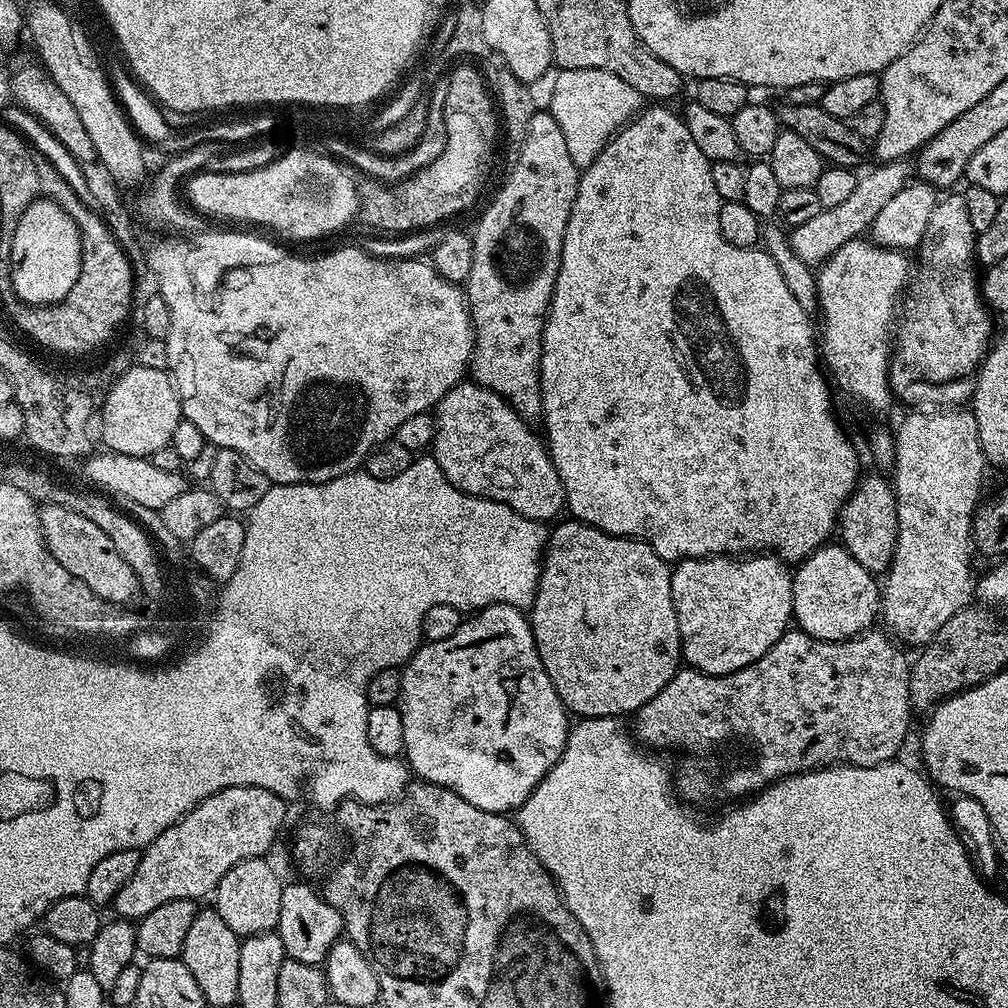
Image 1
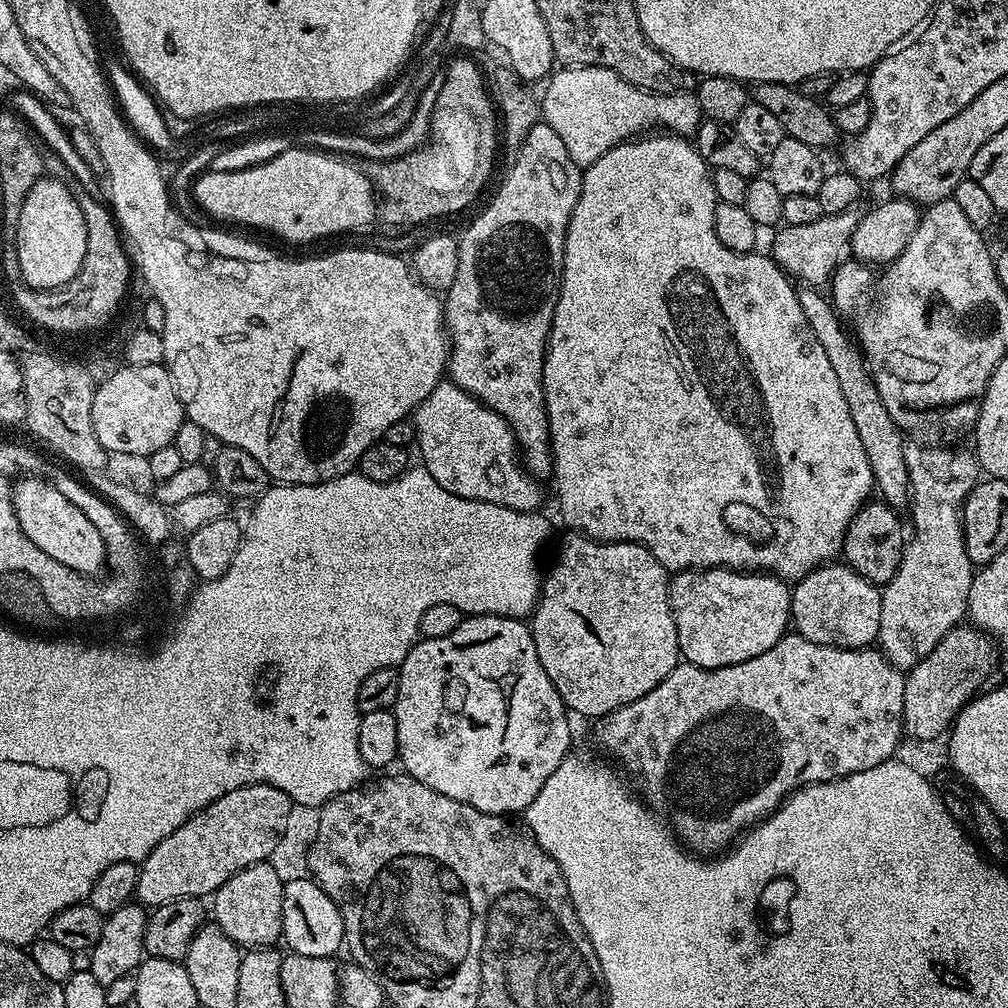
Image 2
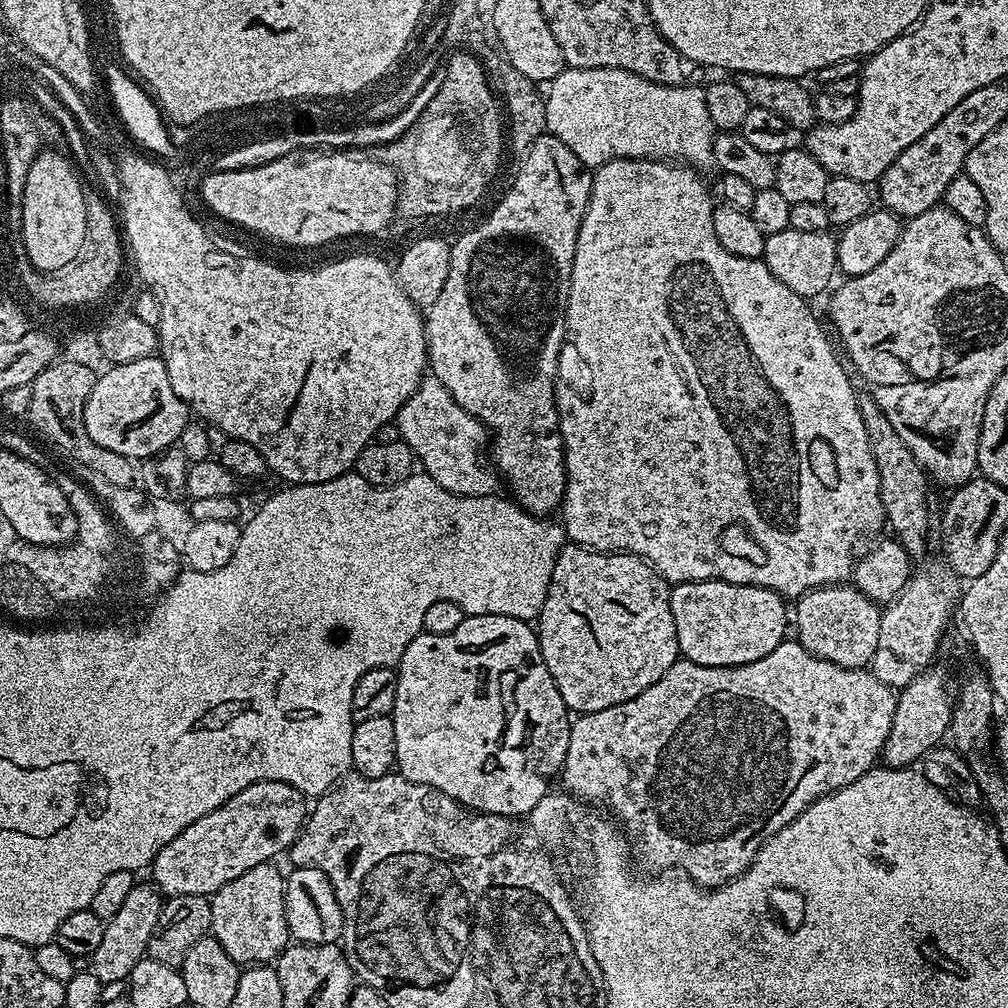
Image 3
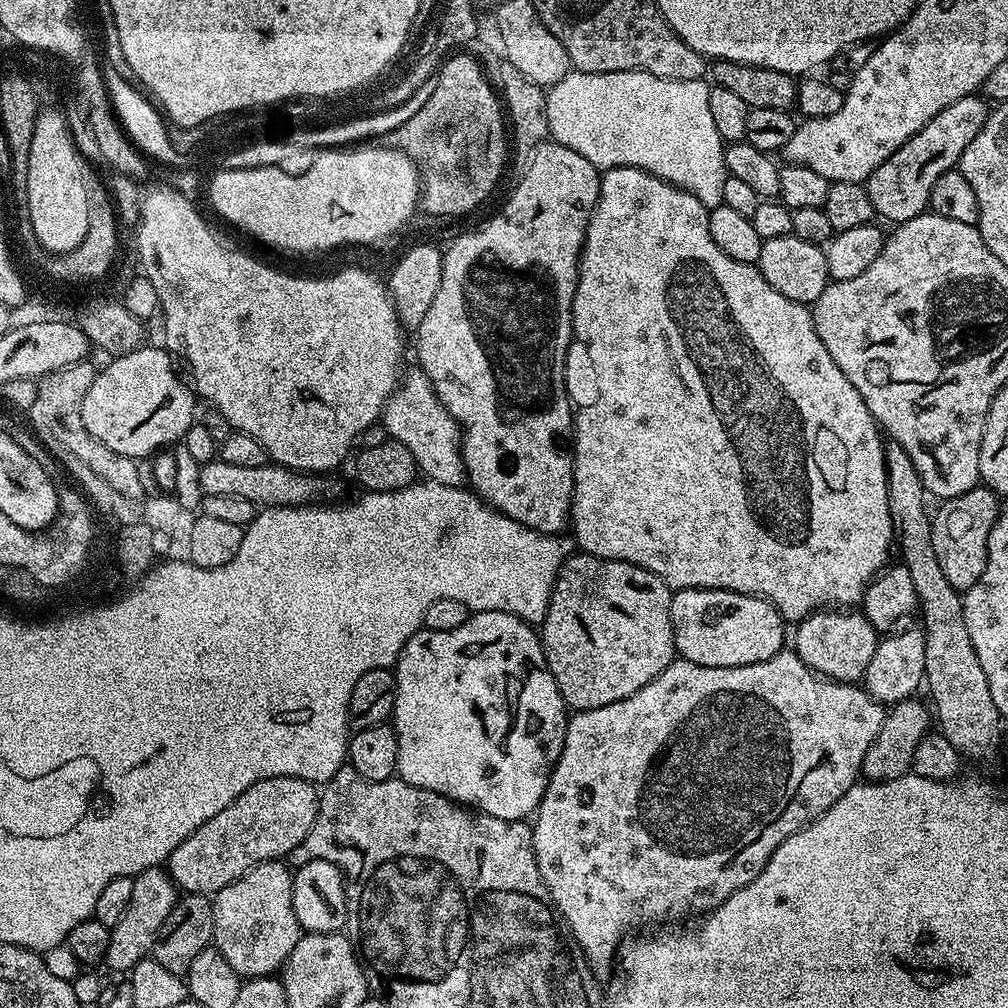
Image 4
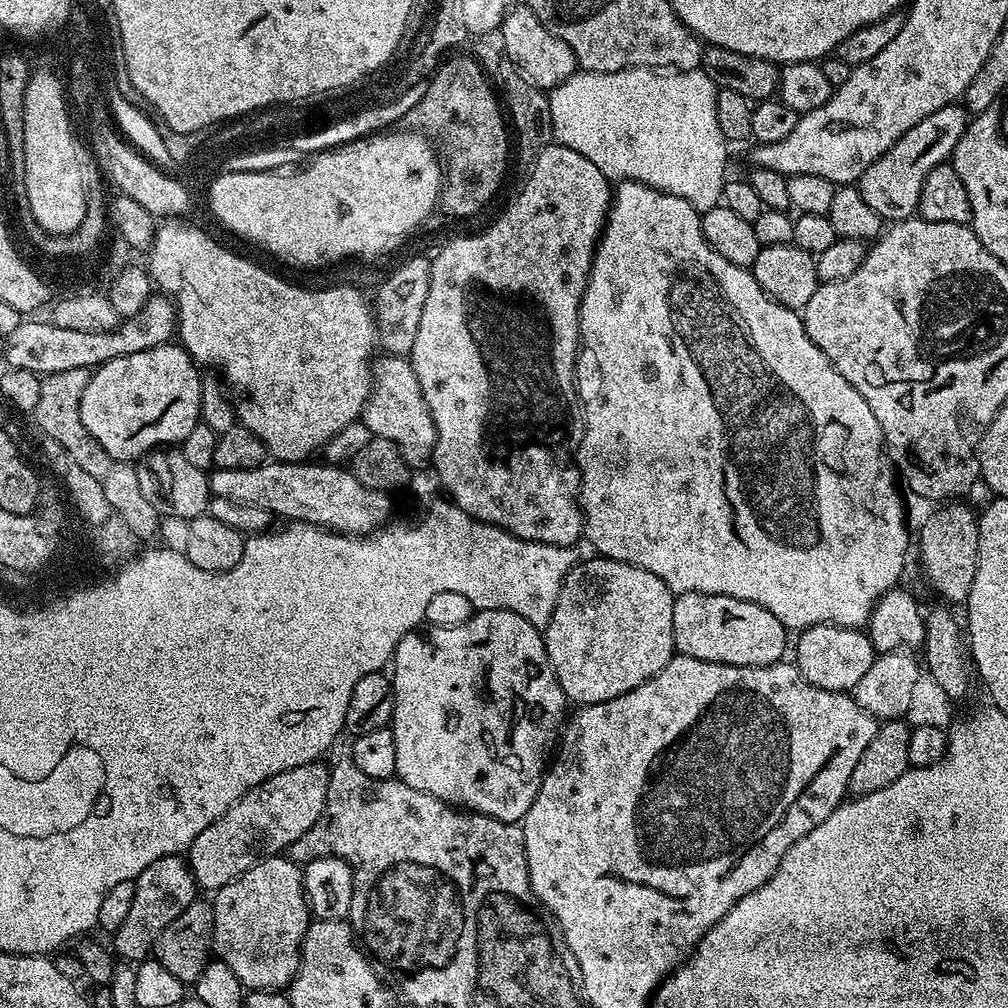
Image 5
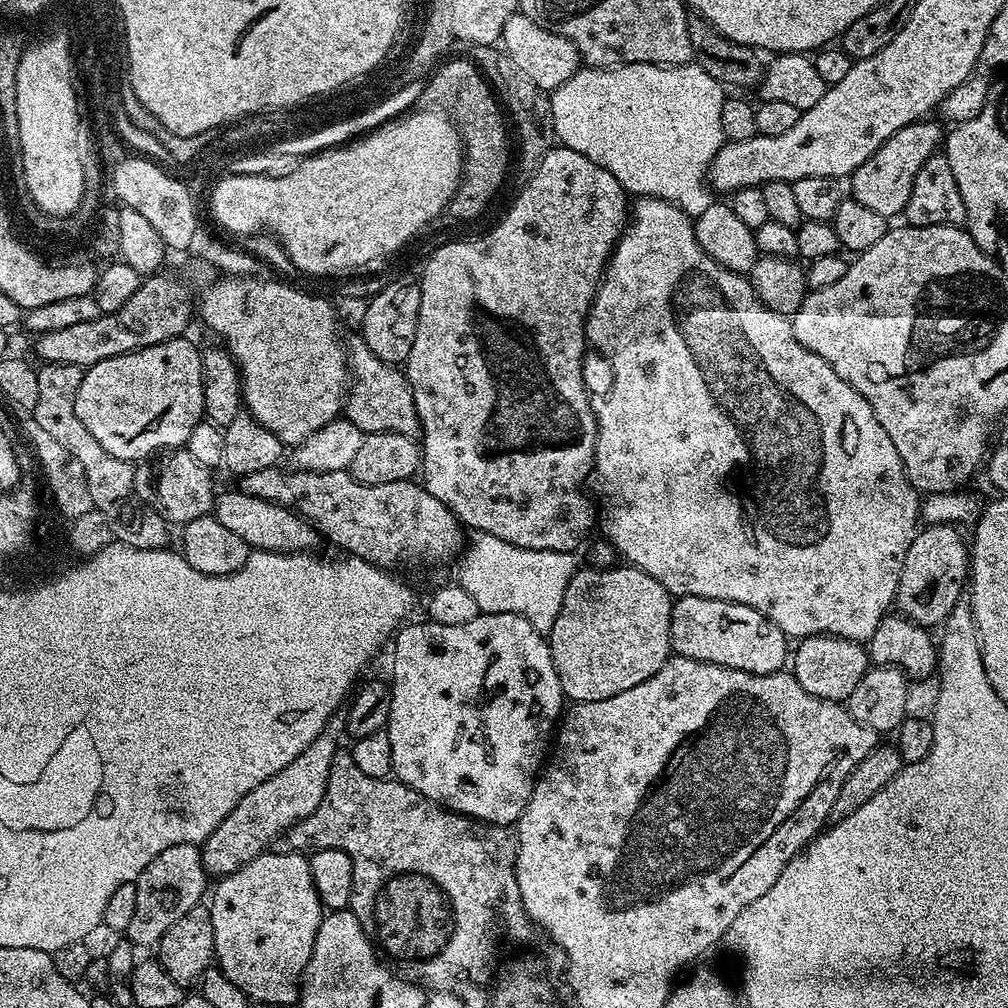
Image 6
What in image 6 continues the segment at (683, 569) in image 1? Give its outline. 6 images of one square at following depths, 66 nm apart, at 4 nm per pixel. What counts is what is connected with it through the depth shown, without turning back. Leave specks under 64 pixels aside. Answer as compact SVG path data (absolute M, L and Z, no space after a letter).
M701 596L679 597L672 605L670 638L675 655L750 674L781 671L790 656L789 637L775 622L750 606L729 600L711 600Z

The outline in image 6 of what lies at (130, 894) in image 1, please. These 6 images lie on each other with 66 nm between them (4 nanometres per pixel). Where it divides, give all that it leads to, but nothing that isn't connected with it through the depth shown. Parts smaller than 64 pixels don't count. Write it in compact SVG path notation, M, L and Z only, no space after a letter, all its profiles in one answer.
M337 714L329 718L327 730L314 738L314 742L310 742L310 746L306 746L306 750L302 750L302 754L298 754L290 766L250 790L250 794L246 794L246 798L242 798L242 802L238 802L238 806L226 814L222 826L218 826L218 830L214 830L214 834L210 834L210 838L202 845L204 868L209 877L223 878L246 866L246 862L258 858L261 852L269 851L279 836L281 839L288 829L318 810L326 794L330 766L338 751L336 736L332 732L344 731L343 715Z

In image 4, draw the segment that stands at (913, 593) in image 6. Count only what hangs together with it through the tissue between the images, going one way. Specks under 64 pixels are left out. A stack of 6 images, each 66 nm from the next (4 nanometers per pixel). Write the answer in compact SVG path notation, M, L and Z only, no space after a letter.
M977 486L966 494L958 494L954 498L943 501L937 512L931 513L932 538L938 566L942 566L942 574L963 594L968 591L978 578L982 578L982 570L986 566L988 539L990 530L1000 513L1002 500L991 488Z

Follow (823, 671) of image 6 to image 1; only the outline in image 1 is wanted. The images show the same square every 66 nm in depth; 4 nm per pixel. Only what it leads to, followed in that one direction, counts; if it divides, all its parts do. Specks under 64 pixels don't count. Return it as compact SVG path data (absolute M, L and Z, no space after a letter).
M829 542L823 544L816 552L812 552L792 572L792 620L799 631L805 632L816 640L853 640L862 636L873 627L872 624L882 612L882 588L877 577L866 570L866 566L854 562L854 558L846 551L843 544Z

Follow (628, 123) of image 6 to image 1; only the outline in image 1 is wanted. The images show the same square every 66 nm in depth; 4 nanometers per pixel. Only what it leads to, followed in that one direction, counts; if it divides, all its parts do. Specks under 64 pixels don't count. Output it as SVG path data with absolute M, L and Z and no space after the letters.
M562 68L555 74L550 111L566 137L566 154L570 154L570 162L583 170L594 162L594 158L598 158L608 141L641 111L642 97L634 86L629 86L618 78L618 74L610 74L606 70Z

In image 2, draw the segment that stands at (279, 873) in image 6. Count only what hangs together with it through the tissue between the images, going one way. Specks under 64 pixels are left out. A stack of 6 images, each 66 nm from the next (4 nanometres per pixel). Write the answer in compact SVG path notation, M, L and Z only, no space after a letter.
M265 862L255 864L238 874L231 876L224 885L211 897L210 912L214 915L214 922L220 927L226 938L233 940L241 949L251 950L265 946L275 945L282 936L282 894L284 882L280 881L274 866Z

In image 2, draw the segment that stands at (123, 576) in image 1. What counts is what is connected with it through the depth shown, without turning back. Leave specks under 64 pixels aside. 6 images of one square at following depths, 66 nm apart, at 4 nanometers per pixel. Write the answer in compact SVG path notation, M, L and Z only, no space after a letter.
M29 475L17 479L11 485L11 490L11 506L18 518L18 526L22 530L22 534L26 534L26 538L30 538L30 542L34 542L34 545L38 546L43 554L50 555L54 558L55 562L60 562L62 565L70 567L70 569L83 574L87 578L99 577L99 572L105 571L105 542L102 536L100 536L99 531L94 528L91 520L86 518L86 515L83 514L82 510L70 498L60 494L54 486L48 484L44 479Z

